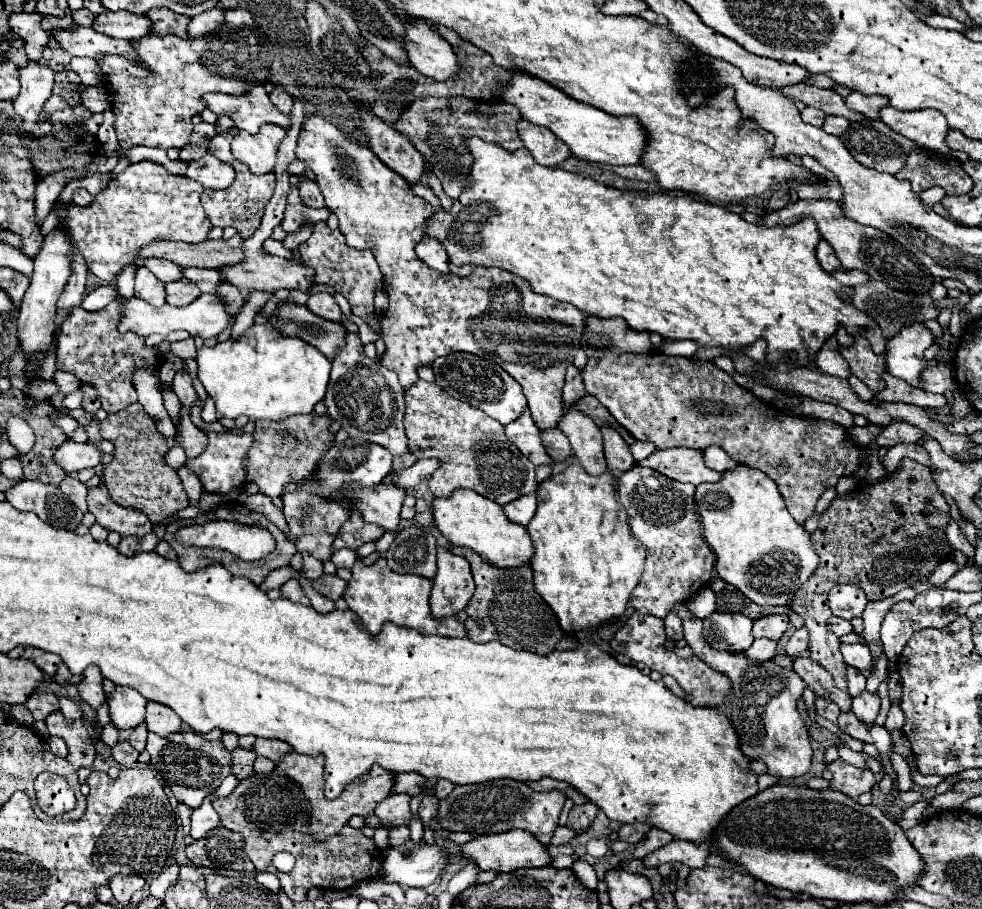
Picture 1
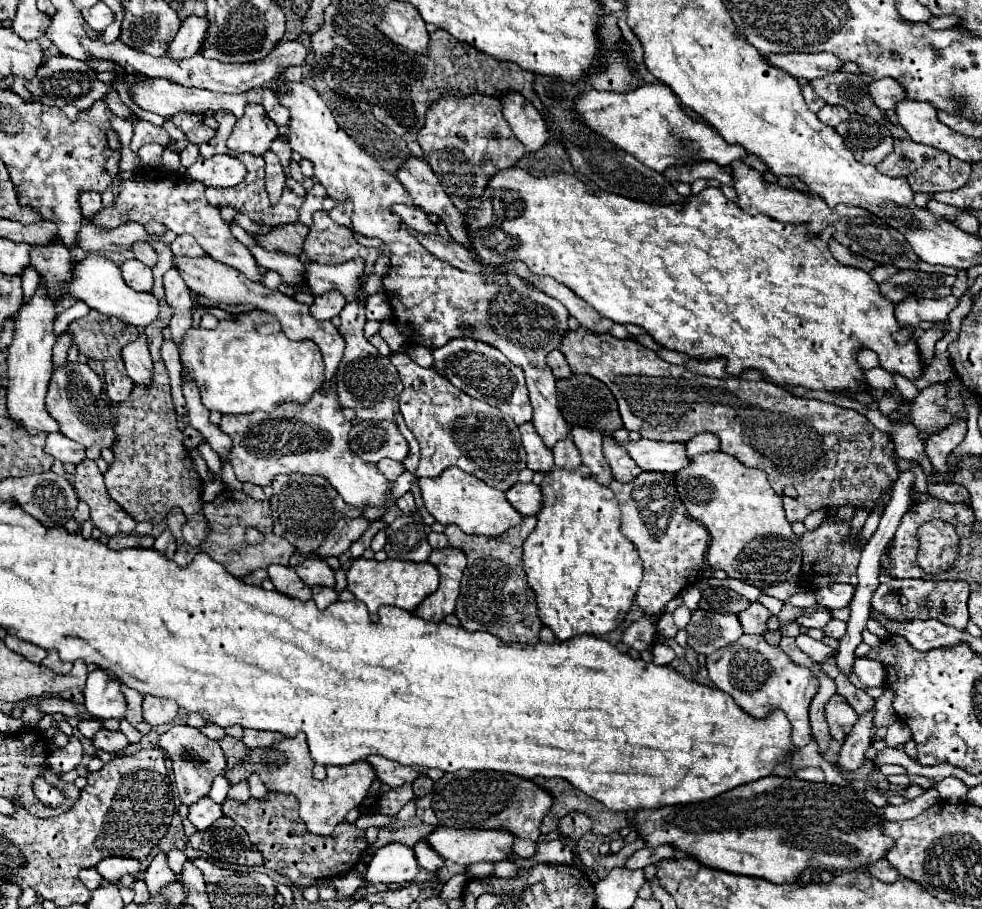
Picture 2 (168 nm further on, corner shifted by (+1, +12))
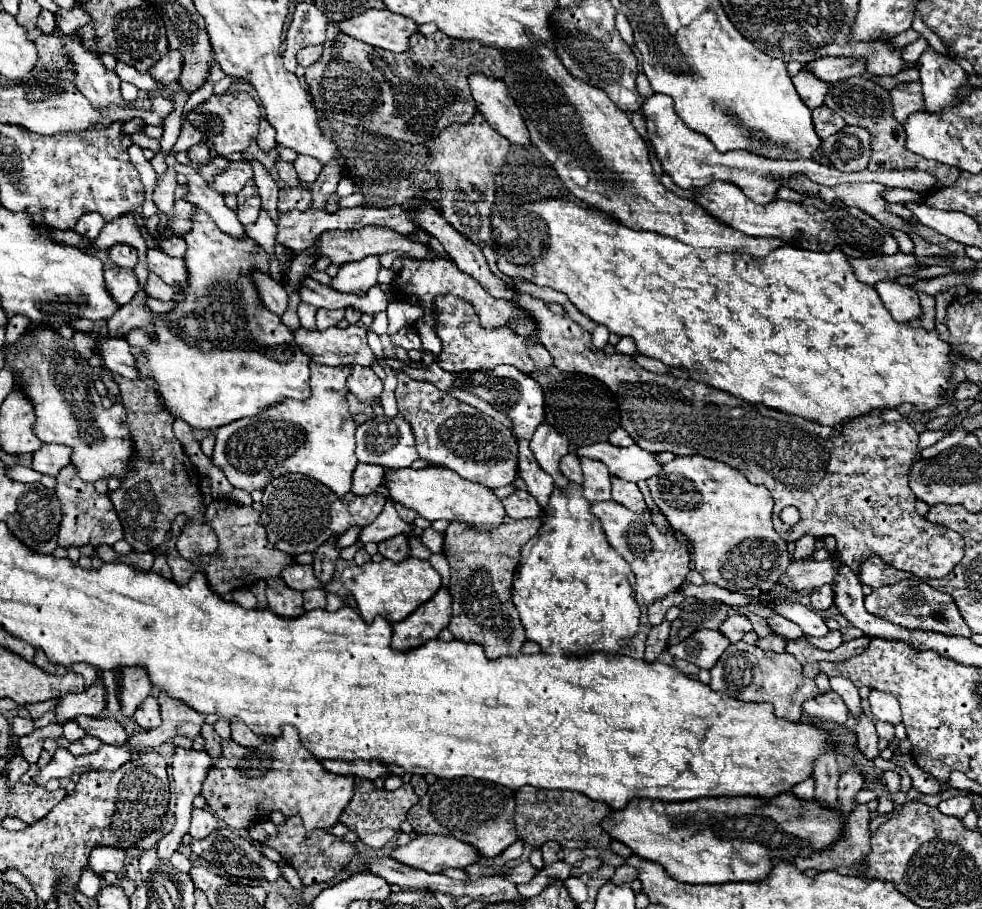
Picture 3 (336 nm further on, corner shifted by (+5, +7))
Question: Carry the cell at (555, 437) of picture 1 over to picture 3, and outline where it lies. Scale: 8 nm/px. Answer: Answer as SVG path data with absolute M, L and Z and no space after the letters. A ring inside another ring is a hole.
M568 453L562 457L560 461L560 471L574 483L582 483L582 469L580 469L580 461L578 457L574 457L574 453Z

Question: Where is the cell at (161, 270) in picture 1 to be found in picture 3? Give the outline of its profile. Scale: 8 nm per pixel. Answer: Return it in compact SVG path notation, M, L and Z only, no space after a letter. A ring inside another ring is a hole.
M118 243L118 245L110 247L108 253L110 253L110 259L112 259L116 265L120 265L120 267L134 269L136 263L138 263L138 253L136 253L136 249L130 247L130 245Z

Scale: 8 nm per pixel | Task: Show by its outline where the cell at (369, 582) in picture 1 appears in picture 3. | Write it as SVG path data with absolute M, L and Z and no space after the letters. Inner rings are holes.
M406 559L402 563L394 561L380 561L380 563L366 563L362 567L352 565L342 571L342 585L354 595L358 603L358 611L364 621L372 621L376 615L390 619L392 623L406 619L416 607L426 603L438 589L440 589L440 575L428 561L420 559Z

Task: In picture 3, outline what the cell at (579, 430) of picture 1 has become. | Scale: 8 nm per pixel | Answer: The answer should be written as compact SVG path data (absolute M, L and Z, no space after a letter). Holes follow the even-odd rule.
M580 457L584 471L584 497L588 501L606 501L610 499L610 473L602 461Z

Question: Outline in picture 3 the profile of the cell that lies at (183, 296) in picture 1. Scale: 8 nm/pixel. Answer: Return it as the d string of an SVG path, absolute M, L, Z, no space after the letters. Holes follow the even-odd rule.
M150 273L148 275L148 283L144 287L144 291L148 293L148 297L154 297L154 299L160 299L160 301L172 301L172 287L166 285L158 275Z

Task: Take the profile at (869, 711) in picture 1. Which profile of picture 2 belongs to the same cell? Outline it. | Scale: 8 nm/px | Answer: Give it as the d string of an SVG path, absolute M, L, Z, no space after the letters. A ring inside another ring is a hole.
M874 710L866 712L864 716L858 718L858 722L854 724L854 730L850 736L846 736L840 756L838 756L838 766L842 770L858 770L862 766L862 760L866 760L866 750L870 748L870 734L872 734L872 718L874 718Z

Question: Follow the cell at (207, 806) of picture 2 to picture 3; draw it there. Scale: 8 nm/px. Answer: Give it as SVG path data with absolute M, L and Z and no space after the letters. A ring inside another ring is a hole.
M194 809L192 811L192 823L190 823L190 835L194 839L204 839L218 827L218 819L208 809Z

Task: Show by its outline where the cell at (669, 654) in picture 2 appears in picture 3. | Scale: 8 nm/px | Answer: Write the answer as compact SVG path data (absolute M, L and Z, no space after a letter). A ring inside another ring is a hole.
M698 629L690 637L668 647L668 653L678 659L686 659L698 667L710 669L718 657L730 647L730 641L718 629Z

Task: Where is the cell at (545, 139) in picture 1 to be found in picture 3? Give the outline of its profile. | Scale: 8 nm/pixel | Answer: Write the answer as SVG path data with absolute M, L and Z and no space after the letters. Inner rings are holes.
M474 75L470 77L470 89L478 111L500 135L504 135L514 145L530 145L530 135L520 115L520 109L510 97L504 81Z

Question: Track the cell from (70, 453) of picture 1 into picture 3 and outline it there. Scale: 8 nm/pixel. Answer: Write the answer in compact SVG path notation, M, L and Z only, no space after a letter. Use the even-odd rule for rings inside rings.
M44 443L38 451L34 451L32 469L48 475L58 475L58 471L70 463L70 455L72 455L72 449L66 445Z

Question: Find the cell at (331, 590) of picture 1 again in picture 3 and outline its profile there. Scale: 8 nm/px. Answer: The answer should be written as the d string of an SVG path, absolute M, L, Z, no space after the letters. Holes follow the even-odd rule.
M292 563L282 571L282 579L290 589L296 591L306 591L306 589L318 589L324 587L316 577L314 577L314 569L312 565L298 565Z

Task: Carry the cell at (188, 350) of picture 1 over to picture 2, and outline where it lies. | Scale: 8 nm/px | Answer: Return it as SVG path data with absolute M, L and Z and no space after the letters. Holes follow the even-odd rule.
M140 334L138 340L126 344L122 348L122 360L126 364L128 376L132 378L132 382L136 384L148 384L152 378L152 358L148 352L148 344L146 344L146 336Z

